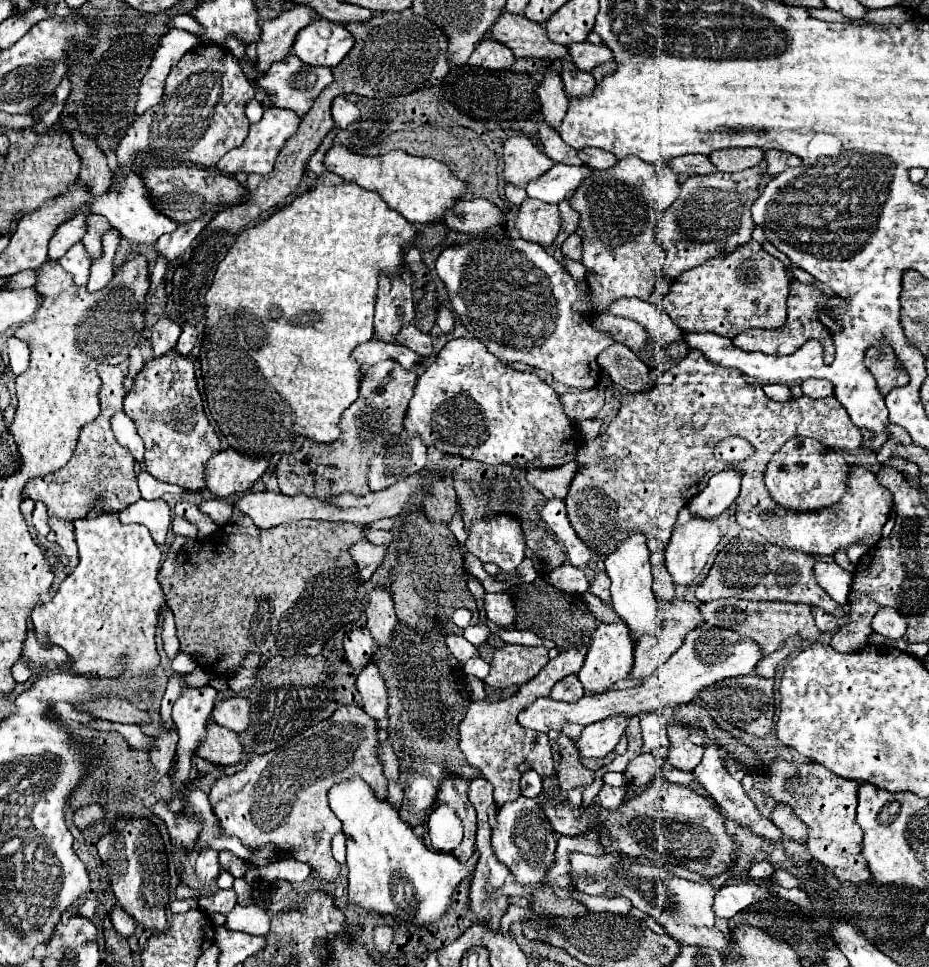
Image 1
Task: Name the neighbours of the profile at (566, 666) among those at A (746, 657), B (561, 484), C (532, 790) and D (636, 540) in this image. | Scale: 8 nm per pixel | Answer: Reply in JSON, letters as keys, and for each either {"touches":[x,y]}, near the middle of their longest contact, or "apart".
{"A":{"touches":[523,710]},"B":"apart","C":{"touches":[537,773]},"D":"apart"}

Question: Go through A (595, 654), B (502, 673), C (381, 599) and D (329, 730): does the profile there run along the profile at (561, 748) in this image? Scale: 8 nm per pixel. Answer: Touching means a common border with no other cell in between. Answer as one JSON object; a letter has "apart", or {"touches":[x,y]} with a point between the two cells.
{"A":"apart","B":"apart","C":"apart","D":"apart"}

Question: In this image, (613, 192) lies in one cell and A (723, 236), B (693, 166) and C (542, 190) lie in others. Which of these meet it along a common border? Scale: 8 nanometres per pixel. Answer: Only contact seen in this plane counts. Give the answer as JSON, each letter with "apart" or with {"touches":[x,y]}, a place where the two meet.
{"A":{"touches":[659,218]},"B":{"touches":[670,167]},"C":{"touches":[580,183]}}

